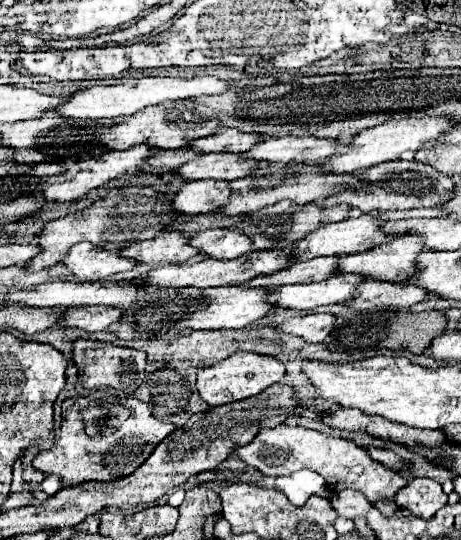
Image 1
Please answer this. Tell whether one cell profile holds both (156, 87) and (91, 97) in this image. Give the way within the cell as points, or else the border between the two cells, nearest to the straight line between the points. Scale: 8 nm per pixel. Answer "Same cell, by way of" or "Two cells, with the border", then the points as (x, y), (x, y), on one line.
Same cell, by way of (123, 94)

